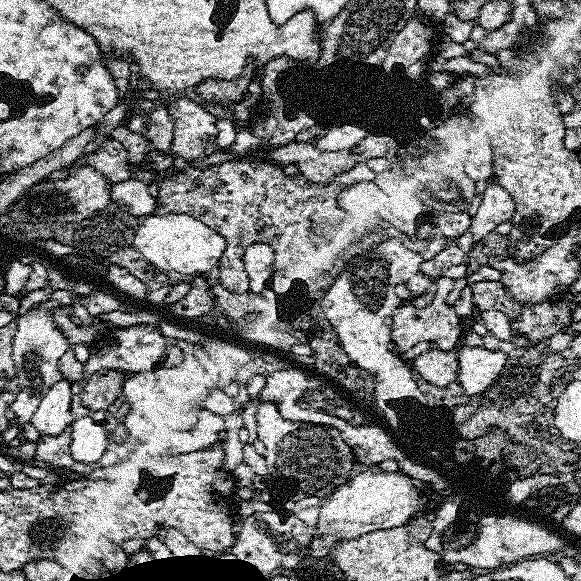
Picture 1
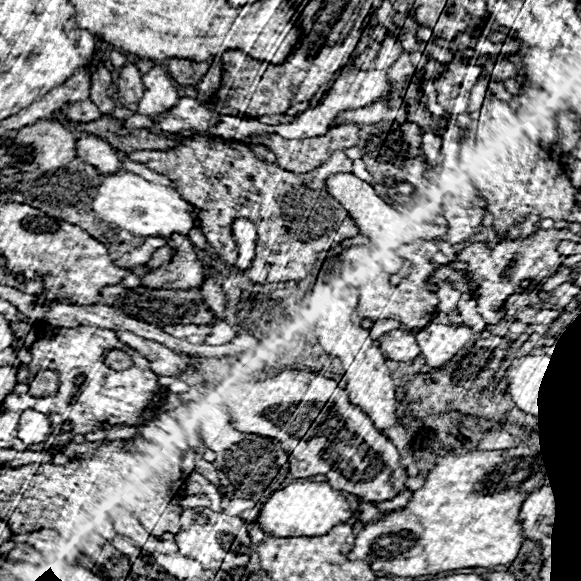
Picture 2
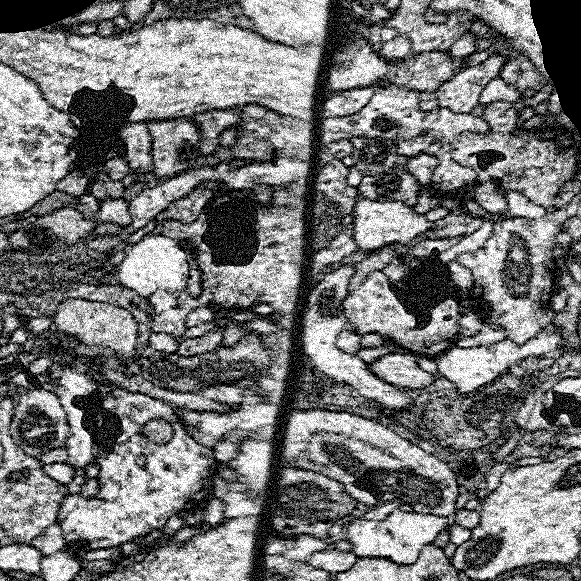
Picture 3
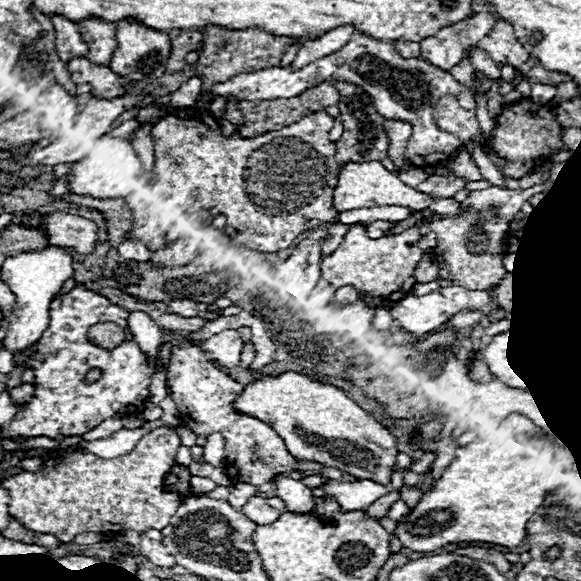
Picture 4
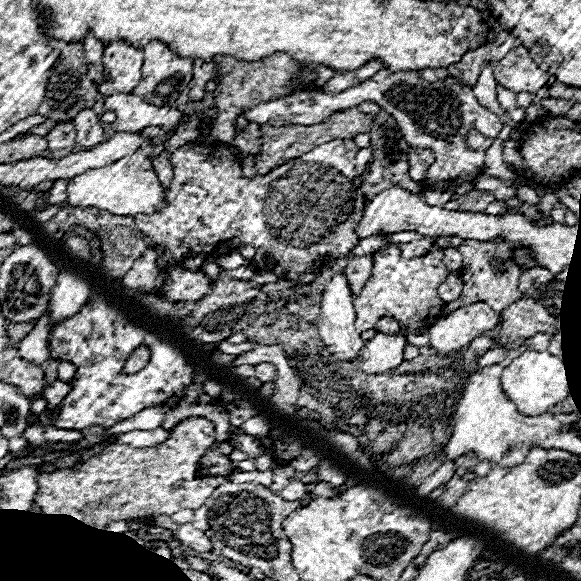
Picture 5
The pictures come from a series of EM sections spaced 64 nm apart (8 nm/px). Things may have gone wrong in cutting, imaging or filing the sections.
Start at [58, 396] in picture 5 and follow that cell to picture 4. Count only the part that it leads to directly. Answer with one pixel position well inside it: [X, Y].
[21, 395]

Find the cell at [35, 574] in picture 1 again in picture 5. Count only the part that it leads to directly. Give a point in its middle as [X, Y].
[19, 489]

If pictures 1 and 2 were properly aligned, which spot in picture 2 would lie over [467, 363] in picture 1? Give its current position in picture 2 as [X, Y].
[432, 341]

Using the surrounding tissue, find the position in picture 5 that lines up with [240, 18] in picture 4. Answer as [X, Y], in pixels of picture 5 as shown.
[263, 45]

